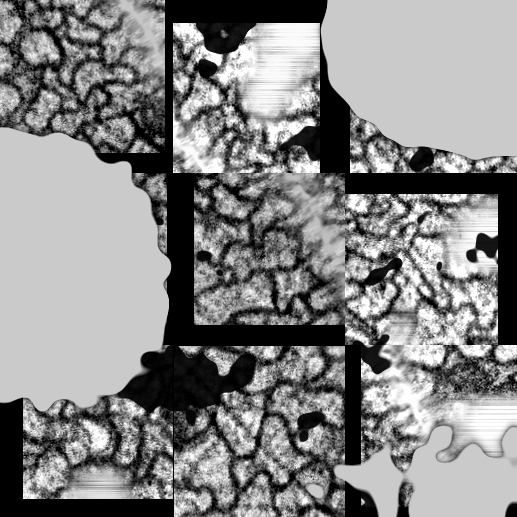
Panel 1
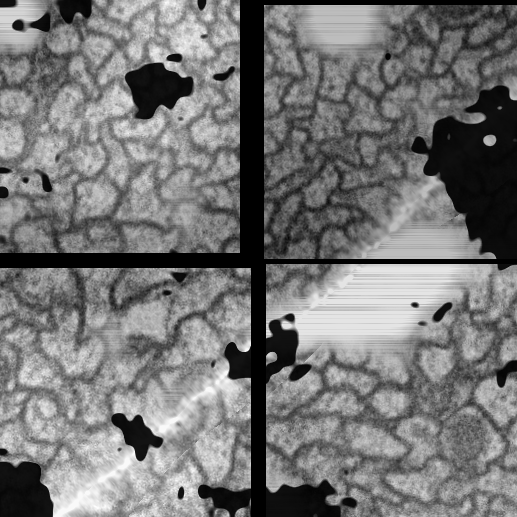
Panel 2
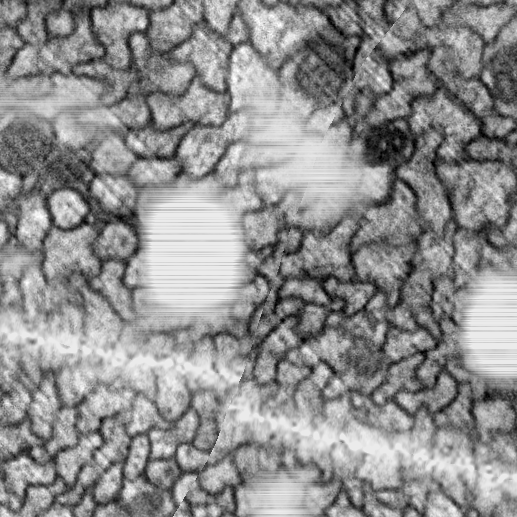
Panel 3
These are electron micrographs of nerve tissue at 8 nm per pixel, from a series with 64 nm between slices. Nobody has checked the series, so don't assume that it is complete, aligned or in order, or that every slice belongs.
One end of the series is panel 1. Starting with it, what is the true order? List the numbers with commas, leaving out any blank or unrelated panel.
1, 3, 2

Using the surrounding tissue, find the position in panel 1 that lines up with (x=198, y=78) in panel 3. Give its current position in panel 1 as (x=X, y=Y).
(x=293, y=429)

